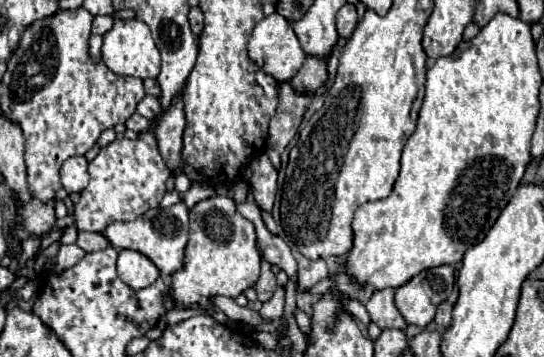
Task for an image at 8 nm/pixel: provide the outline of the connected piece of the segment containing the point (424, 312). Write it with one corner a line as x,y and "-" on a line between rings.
437,266
411,278
395,290
395,306
407,320
425,328
433,322
437,306
445,302
455,288
455,266

